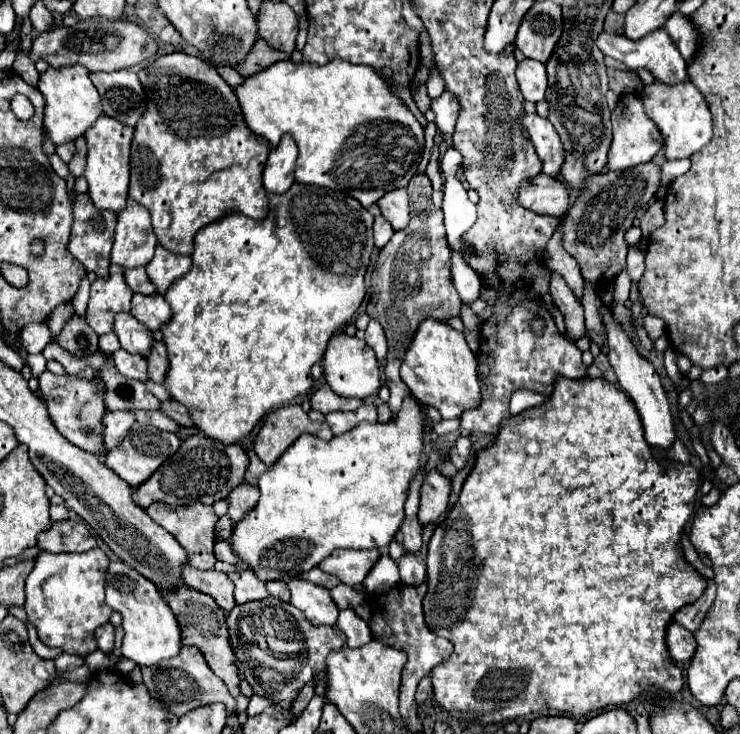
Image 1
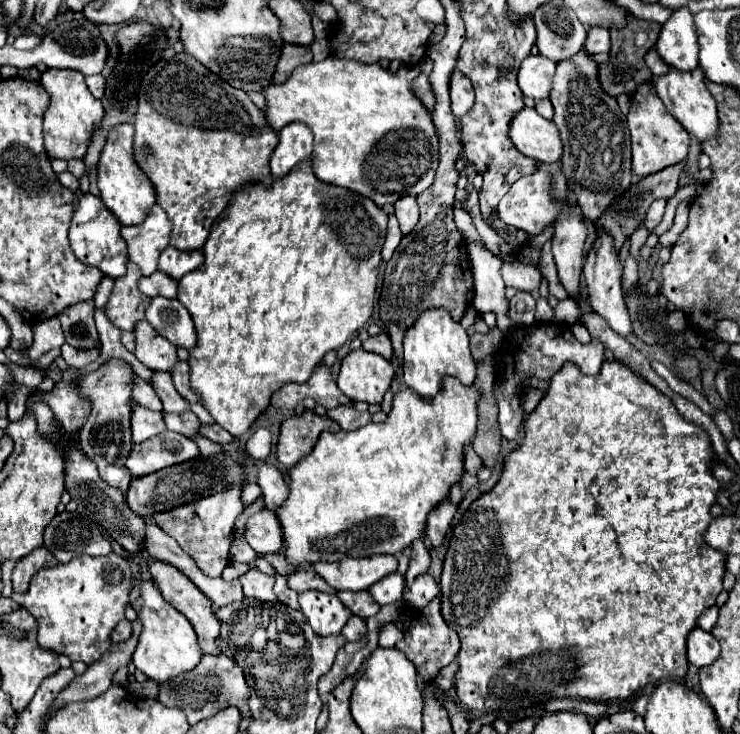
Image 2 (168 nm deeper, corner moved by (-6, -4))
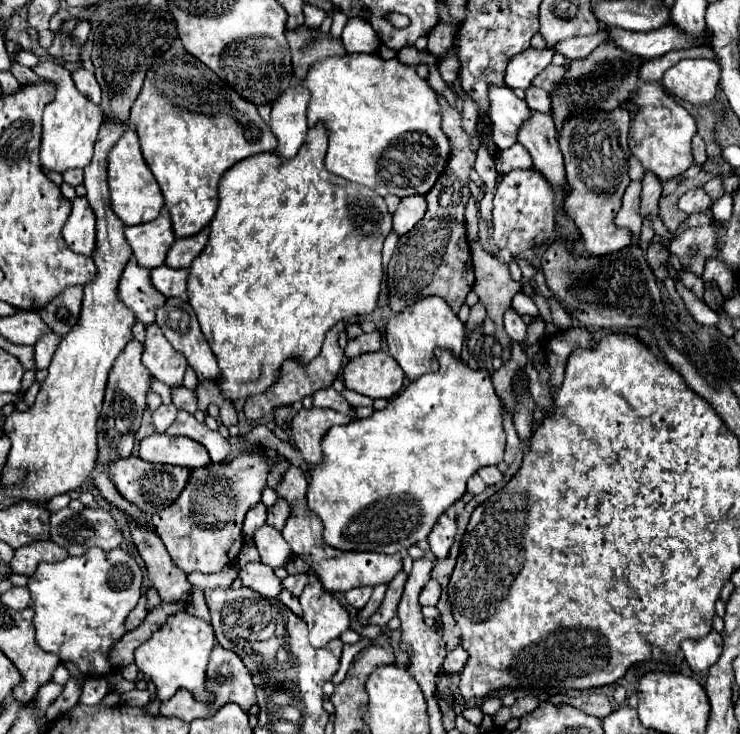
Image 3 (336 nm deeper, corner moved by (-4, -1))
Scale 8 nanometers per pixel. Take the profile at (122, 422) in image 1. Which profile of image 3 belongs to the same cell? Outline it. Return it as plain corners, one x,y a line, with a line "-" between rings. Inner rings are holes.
173,404
171,406
159,406
153,412
153,424
155,424
157,432
163,434
175,422
175,416
177,416
177,408

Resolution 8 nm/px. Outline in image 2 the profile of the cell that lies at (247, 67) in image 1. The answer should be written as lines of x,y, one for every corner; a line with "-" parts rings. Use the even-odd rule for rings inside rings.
285,43
281,49
281,57
277,61
275,73
273,73
273,83
283,83
291,75
291,71
299,65
305,65
311,61
311,51
307,47
299,45
289,45

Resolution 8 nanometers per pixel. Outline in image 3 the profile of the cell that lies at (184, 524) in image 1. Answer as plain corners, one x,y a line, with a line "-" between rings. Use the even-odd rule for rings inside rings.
247,448
227,464
207,464
193,468
187,488
165,510
153,514
153,528
163,540
171,560
183,572
219,572
223,566
233,564
243,546
243,520
245,514
261,502
263,488
267,486
269,458
263,448

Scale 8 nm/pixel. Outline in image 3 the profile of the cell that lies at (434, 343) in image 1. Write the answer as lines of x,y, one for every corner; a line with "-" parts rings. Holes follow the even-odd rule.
425,296
423,300
411,304
411,308
405,308
403,312
391,316
391,320
385,326
385,342
389,348
389,354
399,362
403,372
409,380
417,380
427,372
435,372
437,360
435,360
435,348
449,348
455,356
461,354
463,346
463,322
447,308
447,302
439,296

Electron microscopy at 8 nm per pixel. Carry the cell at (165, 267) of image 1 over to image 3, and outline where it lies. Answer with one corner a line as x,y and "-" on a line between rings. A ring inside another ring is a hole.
205,226
201,232
197,232
195,236
189,238
177,238
175,244
171,246
169,254
167,254
167,266
171,268
189,268
191,262
201,254
201,250
207,244
207,236
209,236
209,226

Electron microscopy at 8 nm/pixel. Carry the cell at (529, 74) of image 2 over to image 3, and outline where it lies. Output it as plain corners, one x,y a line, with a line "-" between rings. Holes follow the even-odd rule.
527,48
525,52
513,56
505,68
505,84
509,88
529,88
531,80
545,68
551,64
553,52
549,48
545,50
535,50
535,48

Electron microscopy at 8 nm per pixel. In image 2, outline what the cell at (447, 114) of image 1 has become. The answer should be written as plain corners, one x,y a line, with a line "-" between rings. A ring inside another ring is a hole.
453,71
449,91
451,91
451,111
457,119
461,119
473,107
473,99
475,99
473,87
465,75

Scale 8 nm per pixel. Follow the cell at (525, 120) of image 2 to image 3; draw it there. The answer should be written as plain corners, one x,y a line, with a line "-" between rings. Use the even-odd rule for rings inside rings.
507,86
489,88
489,126
491,138
497,148
511,148
517,142
517,130
529,116
529,106
525,100
519,100

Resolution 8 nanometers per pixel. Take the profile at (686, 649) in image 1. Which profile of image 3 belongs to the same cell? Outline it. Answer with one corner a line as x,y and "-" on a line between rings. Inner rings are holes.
711,630
705,638
685,640
681,644
681,650
685,654
685,660
697,672
711,668
717,662
717,658
721,656
721,648
723,648
721,636
715,630

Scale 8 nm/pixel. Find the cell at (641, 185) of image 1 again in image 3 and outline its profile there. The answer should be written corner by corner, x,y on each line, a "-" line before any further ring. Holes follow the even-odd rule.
695,134
693,138
693,158
695,158
695,164
703,164
707,160
707,154
705,154
705,142
699,134

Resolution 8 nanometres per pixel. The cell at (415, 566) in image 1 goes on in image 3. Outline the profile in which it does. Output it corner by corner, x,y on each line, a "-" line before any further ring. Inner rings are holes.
431,578
425,584
425,588
423,588
421,596
419,596
419,602
421,602
421,606
435,606
437,600
439,600
439,596
441,596
441,586

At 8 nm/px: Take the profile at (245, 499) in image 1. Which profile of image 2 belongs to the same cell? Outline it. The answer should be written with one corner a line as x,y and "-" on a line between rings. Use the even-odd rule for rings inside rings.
267,507
251,515
245,523
245,539
257,553
277,553
283,549
281,525

